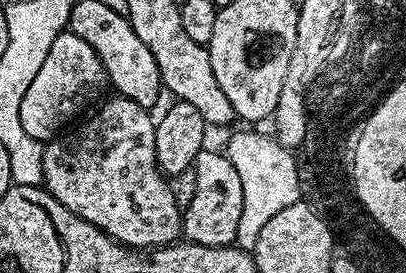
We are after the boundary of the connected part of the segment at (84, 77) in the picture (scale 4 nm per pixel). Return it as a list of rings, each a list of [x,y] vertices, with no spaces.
[[[73,32],[58,33],[49,47],[49,55],[45,55],[45,63],[41,63],[41,71],[33,75],[33,83],[29,83],[29,91],[25,91],[21,99],[19,114],[25,135],[44,143],[52,140],[66,121],[74,122],[80,116],[78,113],[86,107],[87,101],[94,99],[102,85],[105,85],[103,64],[97,59],[93,47]]]

